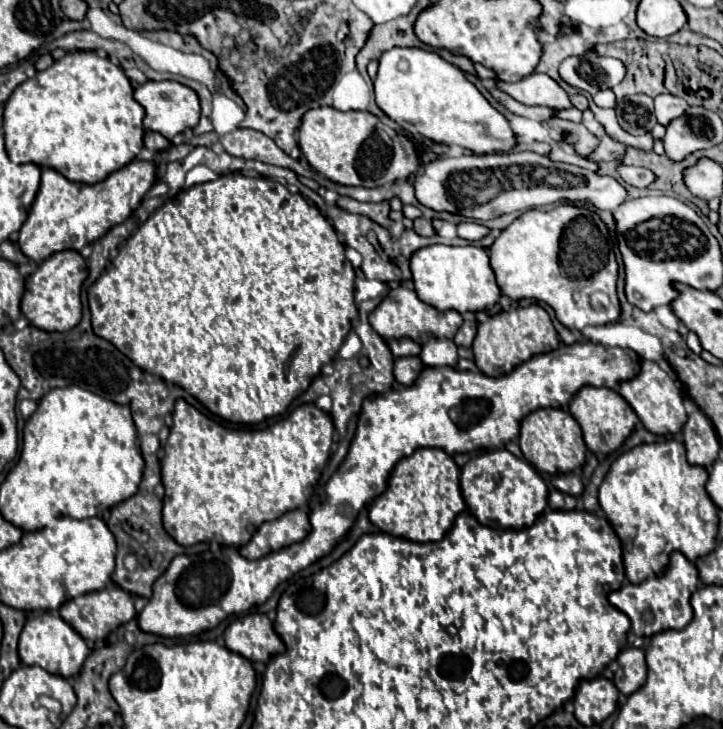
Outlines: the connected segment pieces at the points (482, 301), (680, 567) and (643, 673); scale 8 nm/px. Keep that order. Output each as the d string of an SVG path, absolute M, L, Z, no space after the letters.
M443 244L425 246L413 254L411 272L413 272L417 296L441 312L455 310L463 314L463 312L489 310L495 306L497 298L501 296L501 290L497 288L497 282L495 282L495 274L489 266L489 256L485 248L479 248L479 246L471 246L471 244L469 246L443 246Z
M673 552L671 564L667 566L667 572L661 578L649 578L641 584L625 582L617 592L609 594L609 602L629 616L631 630L635 632L635 636L653 636L665 630L681 630L691 622L693 610L689 598L697 590L697 586L699 574L695 564L691 564L683 554Z
M627 648L617 656L617 672L615 672L615 686L619 688L621 694L629 696L641 684L647 680L647 666L645 666L645 652L641 648Z

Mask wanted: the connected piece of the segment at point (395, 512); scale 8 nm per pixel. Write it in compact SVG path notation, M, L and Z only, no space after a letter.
M419 448L413 456L399 460L389 474L389 484L369 508L369 520L381 532L413 542L437 542L449 532L457 514L465 510L459 490L459 468L441 448Z

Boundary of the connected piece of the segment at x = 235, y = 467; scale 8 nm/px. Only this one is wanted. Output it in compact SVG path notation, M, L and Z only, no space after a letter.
M185 400L175 402L171 434L165 442L165 458L161 460L163 496L163 528L181 546L217 540L225 546L245 546L253 532L267 520L275 520L289 510L297 510L313 496L317 480L329 460L333 444L331 416L321 412L315 404L295 408L287 418L277 420L259 430L225 428L211 422L197 408Z

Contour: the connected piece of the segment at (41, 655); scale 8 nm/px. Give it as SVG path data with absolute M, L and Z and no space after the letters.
M51 612L35 614L31 620L27 620L21 638L19 638L19 658L25 666L41 666L49 674L57 674L61 678L73 678L81 670L81 664L85 662L89 654L89 646L77 632L61 620L61 616Z

